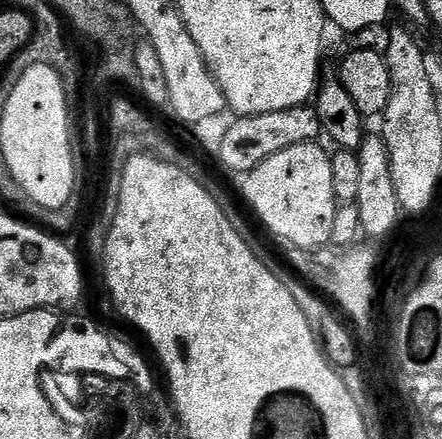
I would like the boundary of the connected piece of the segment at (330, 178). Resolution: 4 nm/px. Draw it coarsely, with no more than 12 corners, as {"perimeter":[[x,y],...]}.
{"perimeter":[[320,144],[274,152],[244,198],[298,250],[332,241],[338,203]]}

